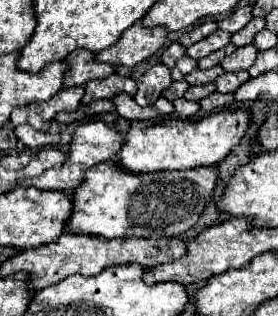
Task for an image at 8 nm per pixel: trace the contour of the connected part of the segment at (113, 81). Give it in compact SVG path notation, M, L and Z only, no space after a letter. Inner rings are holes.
M112 74L104 80L92 80L86 84L86 94L82 98L84 104L90 104L94 100L102 100L102 98L114 98L118 94L130 94L134 96L136 94L136 82L132 78L122 78L120 74Z

